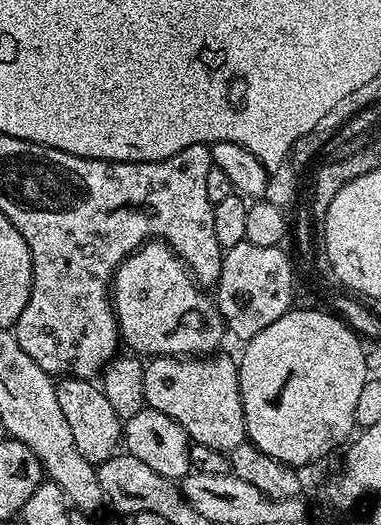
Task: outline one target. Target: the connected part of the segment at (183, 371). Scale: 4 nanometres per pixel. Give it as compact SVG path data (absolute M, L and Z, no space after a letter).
M216 352L211 356L153 357L144 367L144 404L147 409L166 412L170 420L182 424L189 439L198 446L231 452L248 436L240 391L240 367L235 357L227 358L224 352Z

